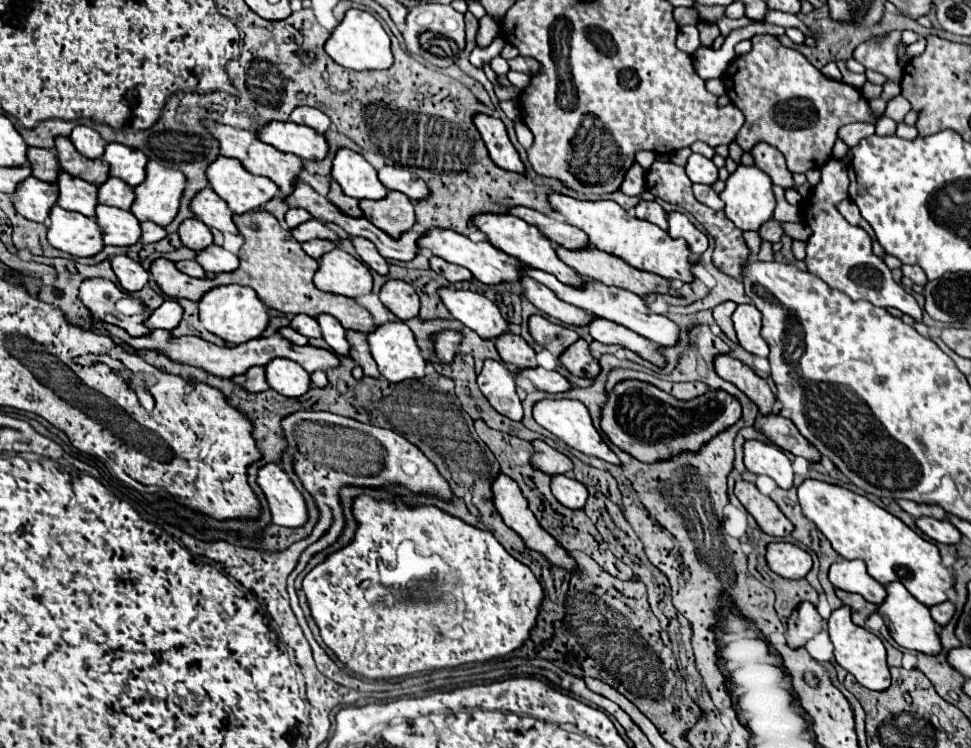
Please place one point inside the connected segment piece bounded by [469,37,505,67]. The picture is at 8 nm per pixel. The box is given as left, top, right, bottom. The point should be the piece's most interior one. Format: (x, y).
(479, 56)

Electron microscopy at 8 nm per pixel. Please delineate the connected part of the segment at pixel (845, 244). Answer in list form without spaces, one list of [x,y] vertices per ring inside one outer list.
[[[831,159],[821,169],[821,181],[811,189],[811,193],[801,201],[803,225],[811,229],[811,237],[805,245],[805,265],[811,275],[817,275],[827,285],[843,291],[853,301],[869,301],[877,307],[895,307],[905,315],[921,321],[921,307],[915,297],[909,295],[901,285],[897,285],[891,277],[891,269],[885,265],[881,257],[877,257],[871,249],[871,237],[863,227],[851,225],[837,209],[837,205],[847,197],[849,177],[843,163]]]

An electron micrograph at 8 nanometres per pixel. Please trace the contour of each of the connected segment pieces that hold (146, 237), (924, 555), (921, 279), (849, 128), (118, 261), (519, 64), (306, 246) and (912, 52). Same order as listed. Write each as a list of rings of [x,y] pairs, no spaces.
[[[151,221],[141,223],[141,241],[143,241],[143,243],[155,243],[155,241],[163,239],[165,235],[167,235],[167,233],[165,233],[163,227],[159,227],[159,225],[151,223]]]
[[[805,479],[799,485],[799,503],[803,515],[815,523],[839,555],[845,559],[863,559],[867,573],[881,585],[903,581],[907,591],[927,607],[947,599],[947,591],[953,587],[953,577],[943,567],[937,545],[919,537],[887,509],[851,489],[815,479]]]
[[[903,265],[901,271],[903,271],[905,277],[909,277],[909,279],[911,279],[913,283],[917,283],[917,285],[925,285],[925,283],[927,283],[927,275],[925,275],[923,269],[919,269],[917,265]]]
[[[849,123],[845,127],[839,129],[839,137],[851,147],[851,145],[857,145],[863,137],[867,135],[873,135],[875,133],[875,125],[871,123]]]
[[[115,255],[111,259],[111,267],[125,291],[137,291],[143,289],[149,281],[149,273],[141,267],[141,263],[133,261],[127,255]]]
[[[518,55],[516,58],[508,60],[509,67],[513,71],[521,71],[527,75],[537,75],[541,71],[541,63],[530,57]]]
[[[313,239],[313,241],[303,243],[301,247],[303,247],[303,251],[305,251],[307,255],[311,255],[311,257],[319,259],[323,253],[327,253],[327,251],[335,249],[335,243],[333,243],[333,241],[329,241],[329,239]]]
[[[923,37],[917,40],[915,43],[907,46],[905,57],[898,62],[900,67],[903,69],[911,59],[923,53],[925,47],[926,39]]]

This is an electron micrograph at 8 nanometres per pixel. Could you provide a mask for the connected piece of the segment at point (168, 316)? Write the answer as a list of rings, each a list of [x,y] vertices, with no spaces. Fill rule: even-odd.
[[[165,299],[147,319],[145,319],[145,327],[147,329],[167,329],[171,331],[173,327],[177,327],[177,323],[181,321],[181,307],[177,305],[177,301],[173,299]]]

